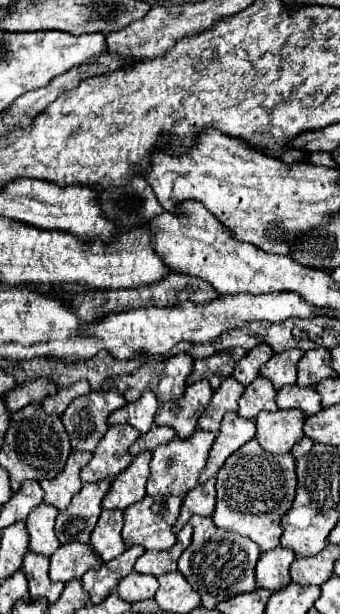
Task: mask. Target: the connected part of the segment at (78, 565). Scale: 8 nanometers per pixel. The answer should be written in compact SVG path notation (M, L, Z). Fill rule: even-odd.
M64 544L50 556L50 580L70 582L72 578L82 578L90 568L98 568L102 558L86 544Z

